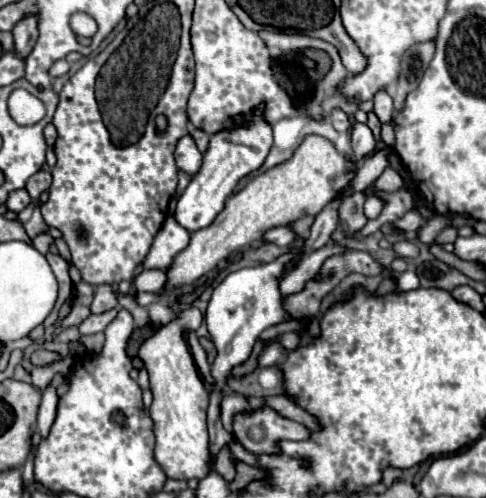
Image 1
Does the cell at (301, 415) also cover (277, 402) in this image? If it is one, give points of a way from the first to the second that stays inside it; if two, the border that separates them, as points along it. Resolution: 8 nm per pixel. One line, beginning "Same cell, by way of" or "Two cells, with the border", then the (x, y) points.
Same cell, by way of (290, 407)

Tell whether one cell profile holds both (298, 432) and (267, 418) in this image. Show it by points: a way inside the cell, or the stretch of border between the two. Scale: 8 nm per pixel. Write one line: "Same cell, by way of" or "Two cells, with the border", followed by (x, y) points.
Same cell, by way of (276, 429)

